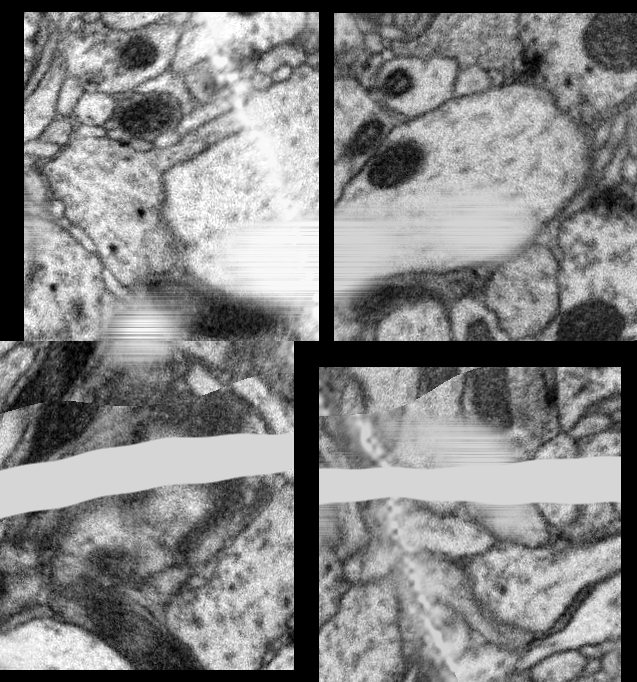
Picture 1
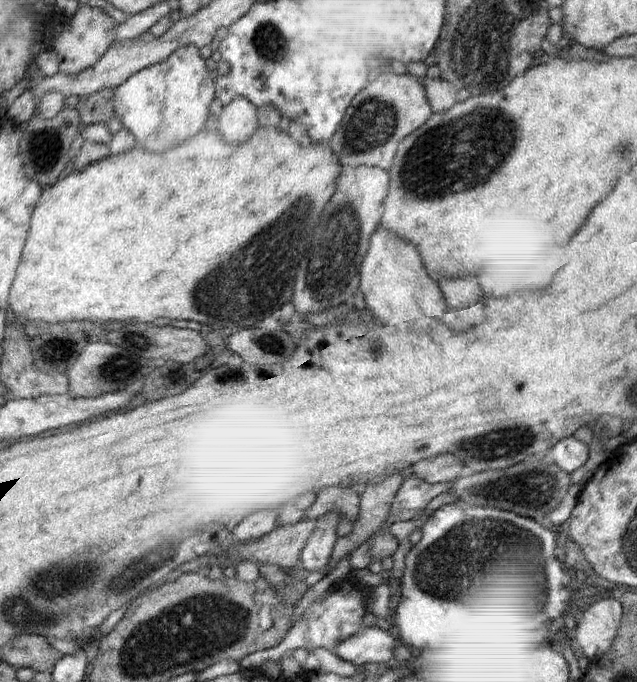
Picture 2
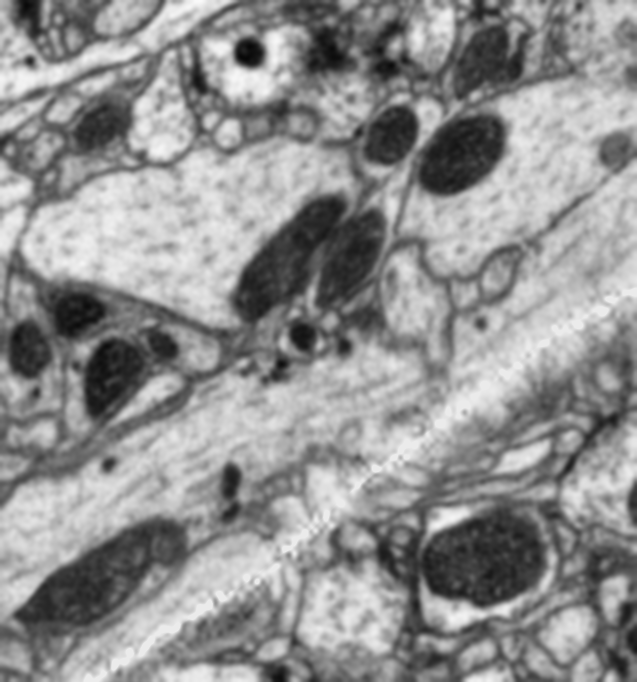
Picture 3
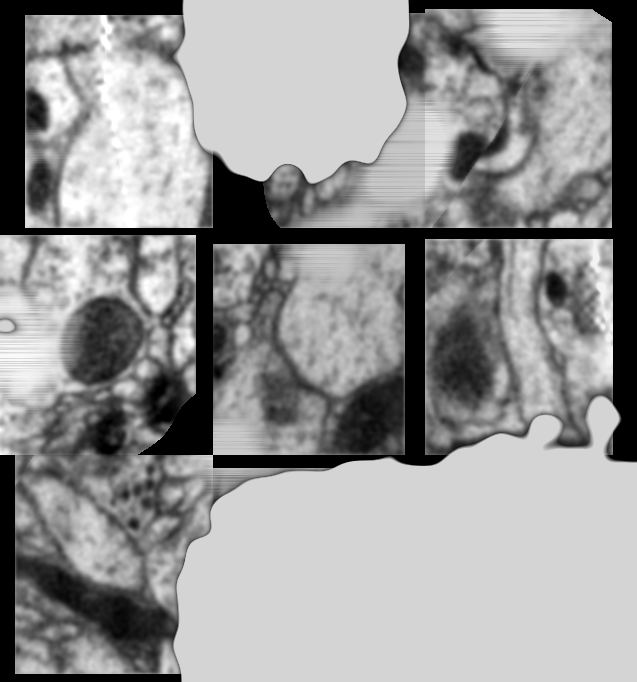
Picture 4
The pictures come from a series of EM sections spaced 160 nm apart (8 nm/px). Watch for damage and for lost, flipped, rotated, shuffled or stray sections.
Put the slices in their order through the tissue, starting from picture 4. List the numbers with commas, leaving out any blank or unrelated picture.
4, 1, 3, 2

